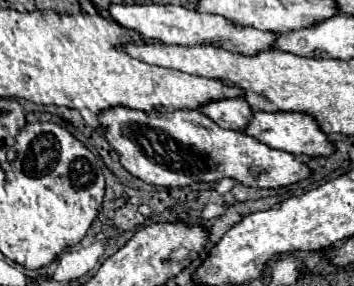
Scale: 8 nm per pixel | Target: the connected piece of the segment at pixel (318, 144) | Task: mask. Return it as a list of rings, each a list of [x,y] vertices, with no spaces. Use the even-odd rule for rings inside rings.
[[[255,112],[249,124],[243,128],[243,134],[267,144],[269,148],[283,150],[289,154],[305,154],[305,156],[329,156],[333,152],[333,144],[327,140],[327,134],[319,130],[317,122],[309,114],[301,112]]]

